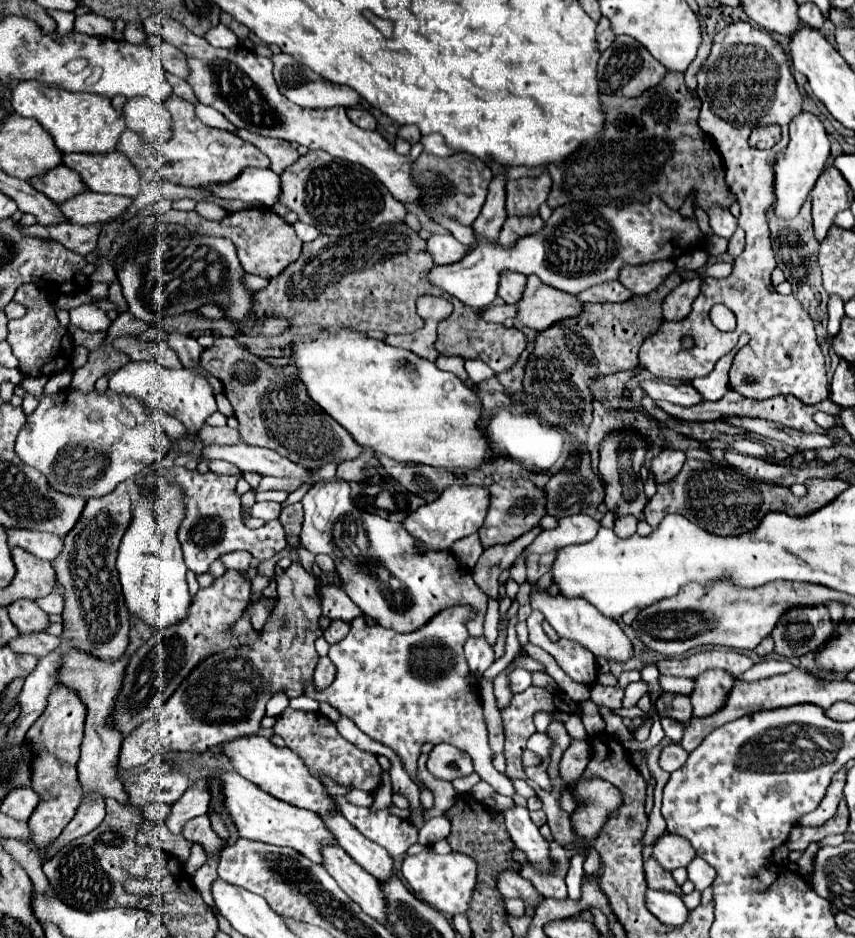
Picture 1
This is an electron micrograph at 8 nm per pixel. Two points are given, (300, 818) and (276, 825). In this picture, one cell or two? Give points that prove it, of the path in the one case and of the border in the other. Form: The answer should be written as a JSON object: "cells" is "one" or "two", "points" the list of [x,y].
{"cells":"one","points":[[288,822]]}

